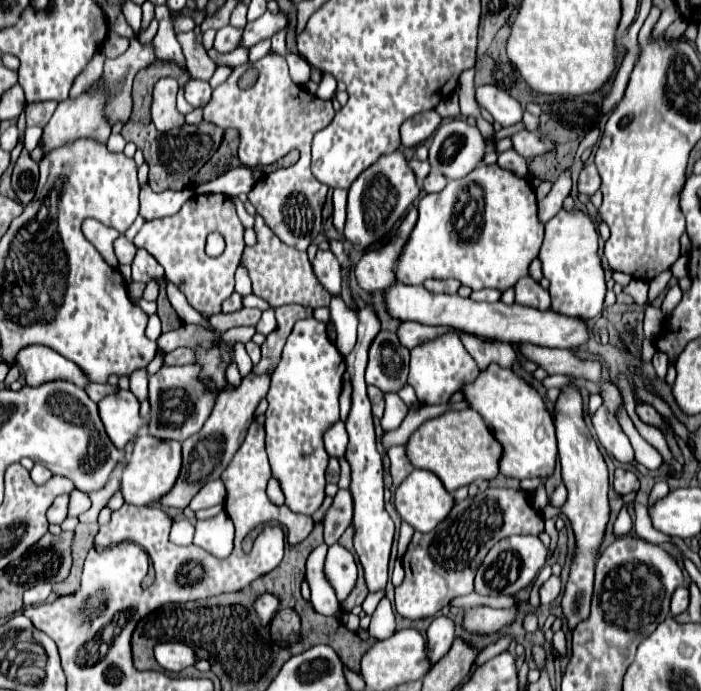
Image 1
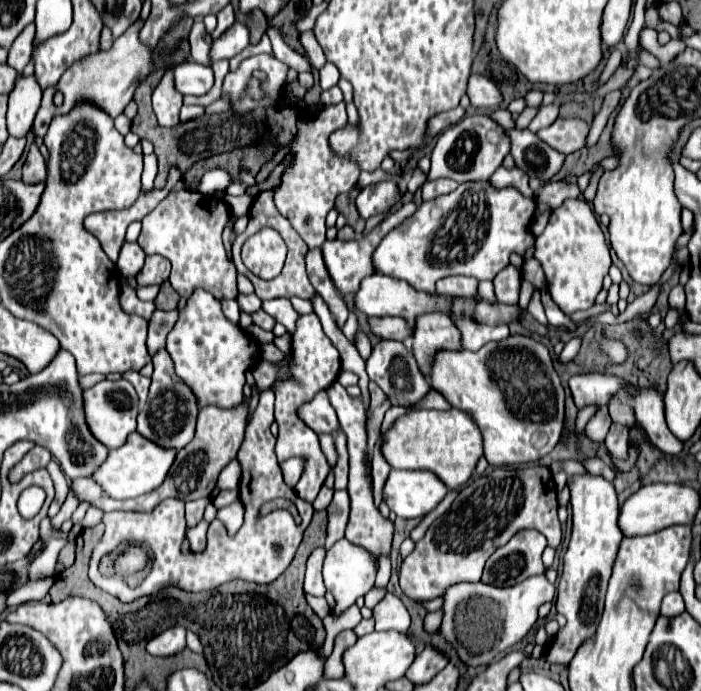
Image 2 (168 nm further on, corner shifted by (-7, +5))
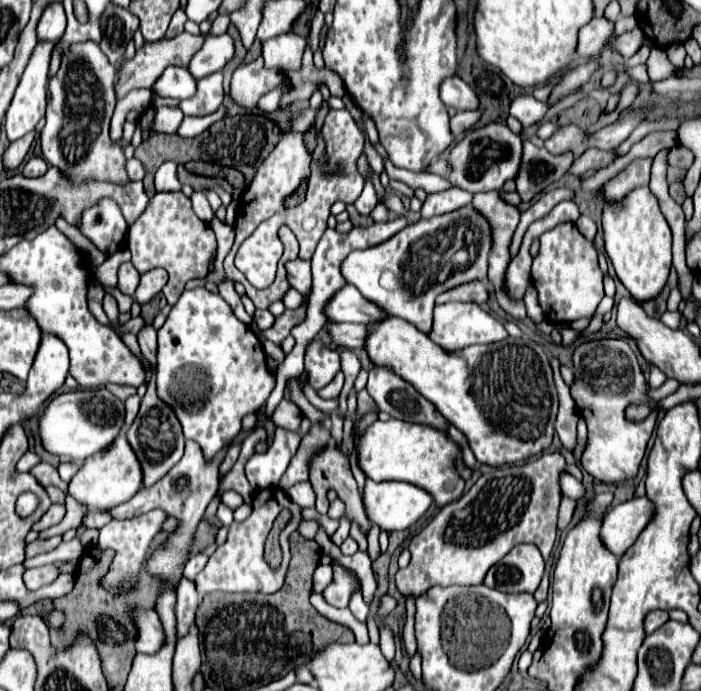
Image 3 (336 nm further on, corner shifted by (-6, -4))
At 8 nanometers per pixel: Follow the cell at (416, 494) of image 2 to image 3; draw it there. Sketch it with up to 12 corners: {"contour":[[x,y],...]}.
{"contour":[[365,481],[363,507],[383,531],[413,525],[433,503],[415,485]]}

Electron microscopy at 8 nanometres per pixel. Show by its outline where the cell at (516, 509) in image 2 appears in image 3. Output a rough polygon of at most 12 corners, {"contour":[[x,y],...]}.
{"contour":[[561,453],[493,467],[411,539],[413,597],[481,585],[517,543],[549,559]]}

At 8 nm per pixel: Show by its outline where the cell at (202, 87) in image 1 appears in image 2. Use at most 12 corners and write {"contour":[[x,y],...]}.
{"contour":[[182,62],[174,72],[180,94],[202,96],[214,84],[212,68]]}

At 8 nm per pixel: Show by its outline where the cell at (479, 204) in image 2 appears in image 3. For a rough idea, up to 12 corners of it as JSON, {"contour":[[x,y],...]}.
{"contour":[[465,209],[349,253],[341,275],[429,333],[435,297],[487,279],[485,217]]}

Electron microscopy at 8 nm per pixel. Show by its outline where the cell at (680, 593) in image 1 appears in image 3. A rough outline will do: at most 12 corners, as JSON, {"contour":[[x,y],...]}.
{"contour":[[667,611],[645,615],[647,635],[659,629],[667,619]]}

